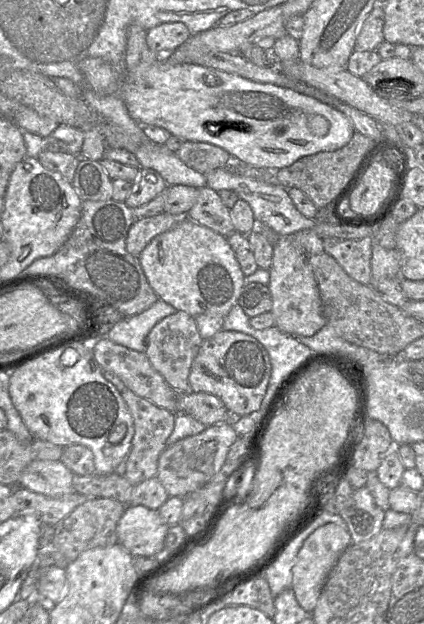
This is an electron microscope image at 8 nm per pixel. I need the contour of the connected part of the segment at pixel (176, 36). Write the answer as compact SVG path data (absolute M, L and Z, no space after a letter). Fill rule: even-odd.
M168 22L148 30L146 39L149 48L160 57L175 51L191 36L190 31L183 23Z

